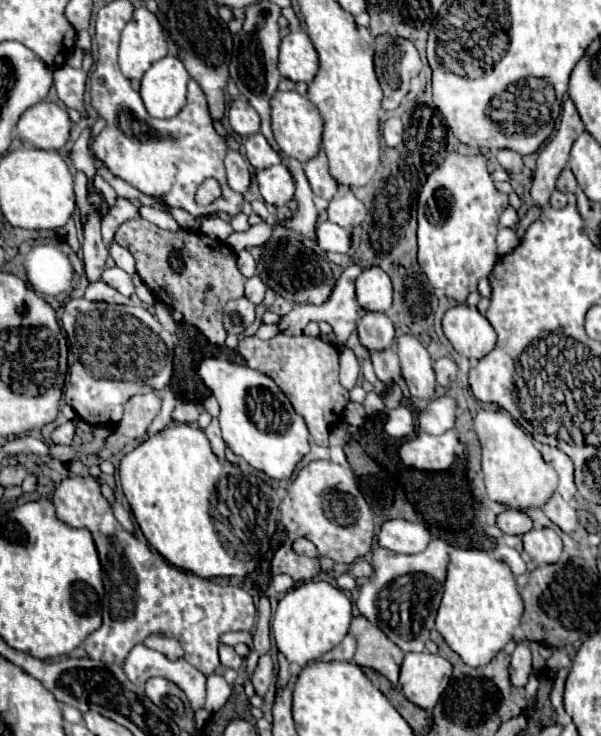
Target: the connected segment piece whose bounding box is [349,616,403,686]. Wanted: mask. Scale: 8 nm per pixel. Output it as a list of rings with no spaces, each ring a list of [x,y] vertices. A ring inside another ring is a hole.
[[[357,616],[351,620],[349,632],[357,640],[355,662],[365,668],[381,672],[393,686],[397,686],[399,668],[403,662],[403,652],[395,646],[377,626],[371,626],[367,618]]]

